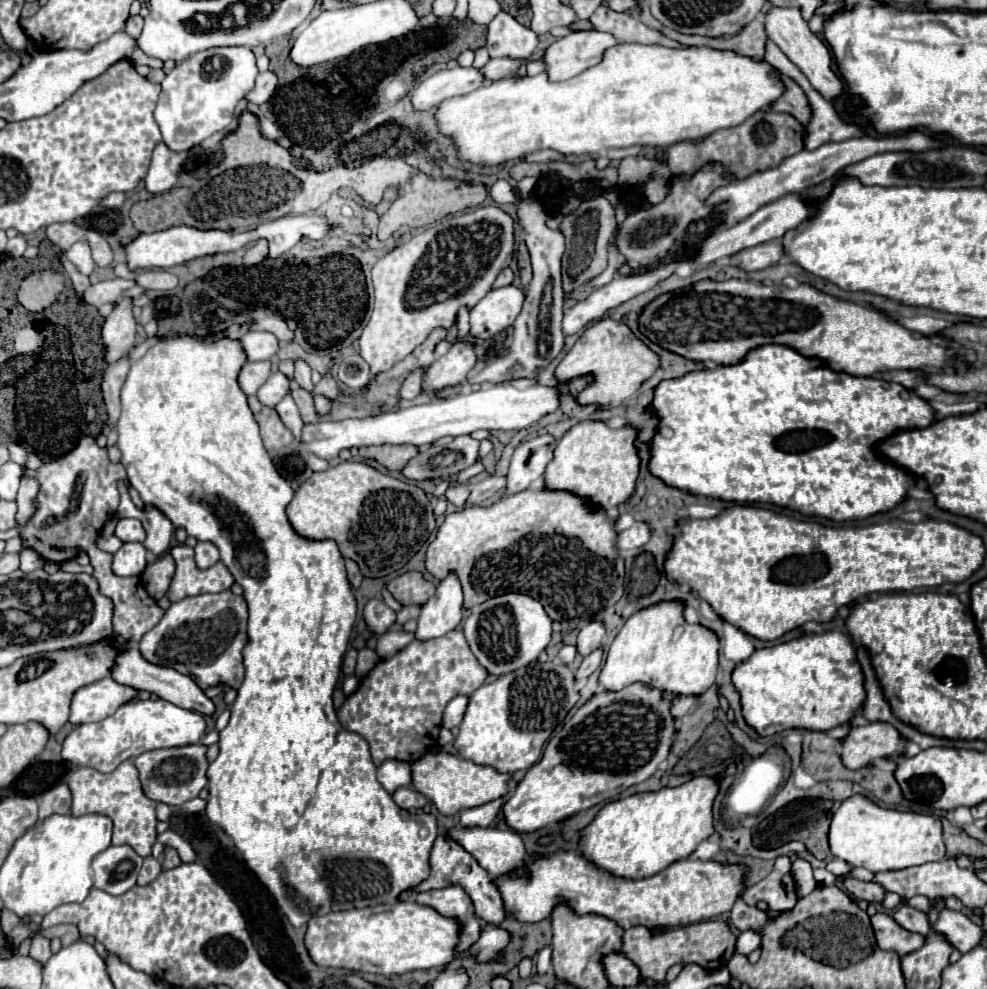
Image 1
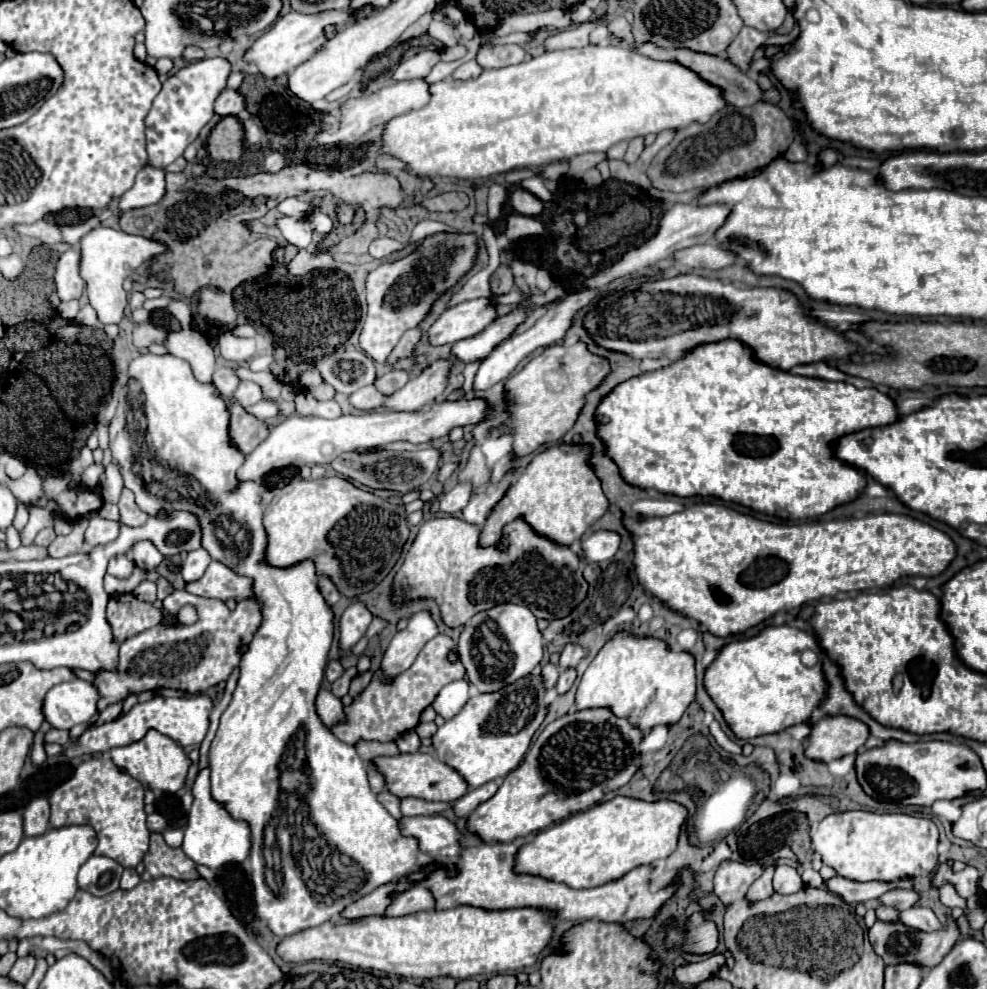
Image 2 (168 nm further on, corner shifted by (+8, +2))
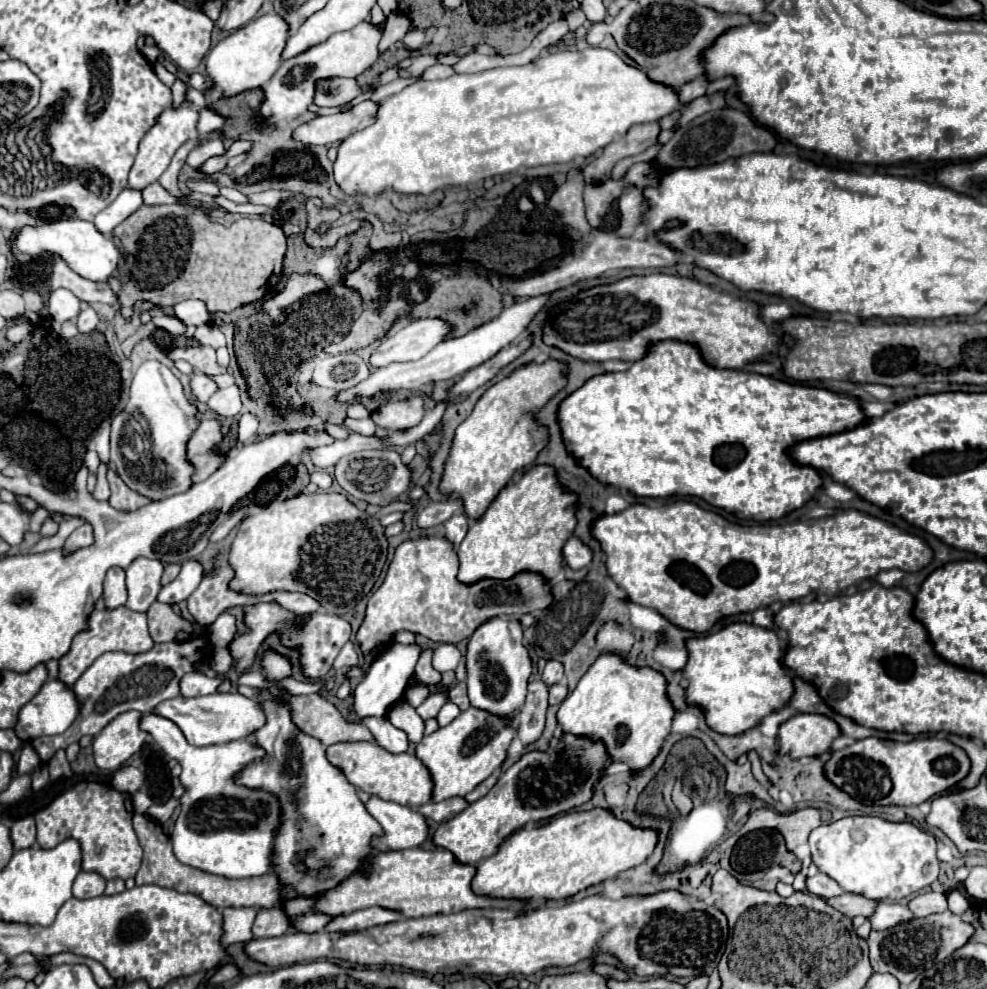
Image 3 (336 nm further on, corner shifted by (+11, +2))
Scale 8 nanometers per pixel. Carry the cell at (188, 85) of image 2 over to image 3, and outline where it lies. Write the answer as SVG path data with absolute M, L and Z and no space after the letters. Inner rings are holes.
M184 98L184 102L180 106L168 106L158 118L156 118L156 124L146 132L146 136L140 140L140 150L138 150L138 156L136 156L136 162L132 166L132 172L130 172L130 188L146 188L148 184L156 182L162 172L168 168L172 156L176 154L176 150L190 138L196 136L196 124L198 124L198 112L192 110L192 102L188 98Z

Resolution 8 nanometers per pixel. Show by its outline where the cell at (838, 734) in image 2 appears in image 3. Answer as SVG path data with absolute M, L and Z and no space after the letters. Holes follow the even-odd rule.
M796 714L780 726L780 754L790 758L818 756L828 752L832 742L840 736L842 730L832 718L820 714Z

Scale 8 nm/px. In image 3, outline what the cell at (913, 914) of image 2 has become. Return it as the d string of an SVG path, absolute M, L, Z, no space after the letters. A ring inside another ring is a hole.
M880 902L874 916L870 916L870 922L872 922L874 930L886 930L886 928L892 928L896 924L910 922L912 918L914 918L914 914L912 914L912 910L908 906Z

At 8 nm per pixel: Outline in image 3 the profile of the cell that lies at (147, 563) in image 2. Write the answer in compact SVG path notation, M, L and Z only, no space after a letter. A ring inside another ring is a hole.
M136 558L126 568L128 580L128 602L126 606L132 610L148 610L148 606L156 600L160 592L160 576L162 576L162 562L150 558Z

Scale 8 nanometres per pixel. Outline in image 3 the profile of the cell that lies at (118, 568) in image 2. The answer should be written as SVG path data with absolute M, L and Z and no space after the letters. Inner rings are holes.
M110 568L104 580L104 600L106 608L118 608L126 604L128 590L126 590L126 572L122 568Z

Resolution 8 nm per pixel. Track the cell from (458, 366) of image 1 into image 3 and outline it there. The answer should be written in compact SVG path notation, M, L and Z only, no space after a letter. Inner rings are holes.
M414 396L412 400L388 400L376 412L372 420L386 430L402 430L416 426L424 414L424 398Z

